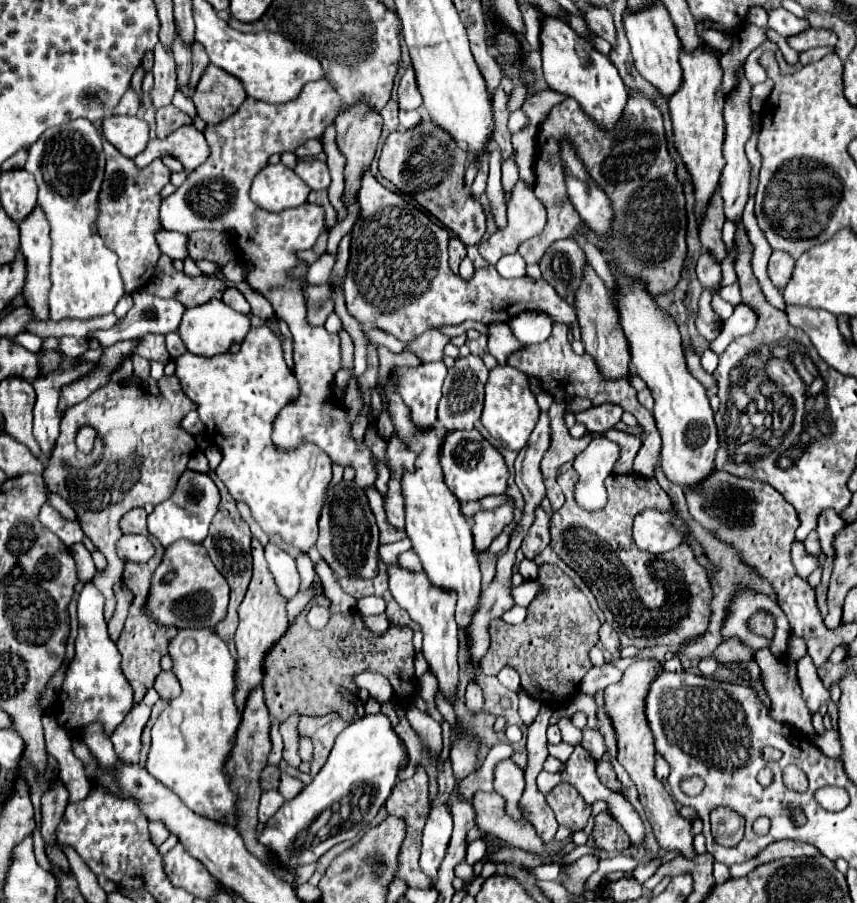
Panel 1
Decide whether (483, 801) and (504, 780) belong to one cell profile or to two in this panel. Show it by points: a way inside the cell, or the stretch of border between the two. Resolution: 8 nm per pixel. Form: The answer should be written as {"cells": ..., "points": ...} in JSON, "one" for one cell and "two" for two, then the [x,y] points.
{"cells":"two","points":[[493,791],[496,791],[500,796],[503,796],[506,805],[506,811],[515,821],[529,820]]}

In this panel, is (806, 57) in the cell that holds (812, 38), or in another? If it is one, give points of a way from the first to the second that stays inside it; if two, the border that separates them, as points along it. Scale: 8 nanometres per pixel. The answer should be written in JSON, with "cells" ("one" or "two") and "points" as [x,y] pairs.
{"cells":"two","points":[[799,53],[803,52],[804,50],[816,49],[819,47],[830,47],[834,50]]}

